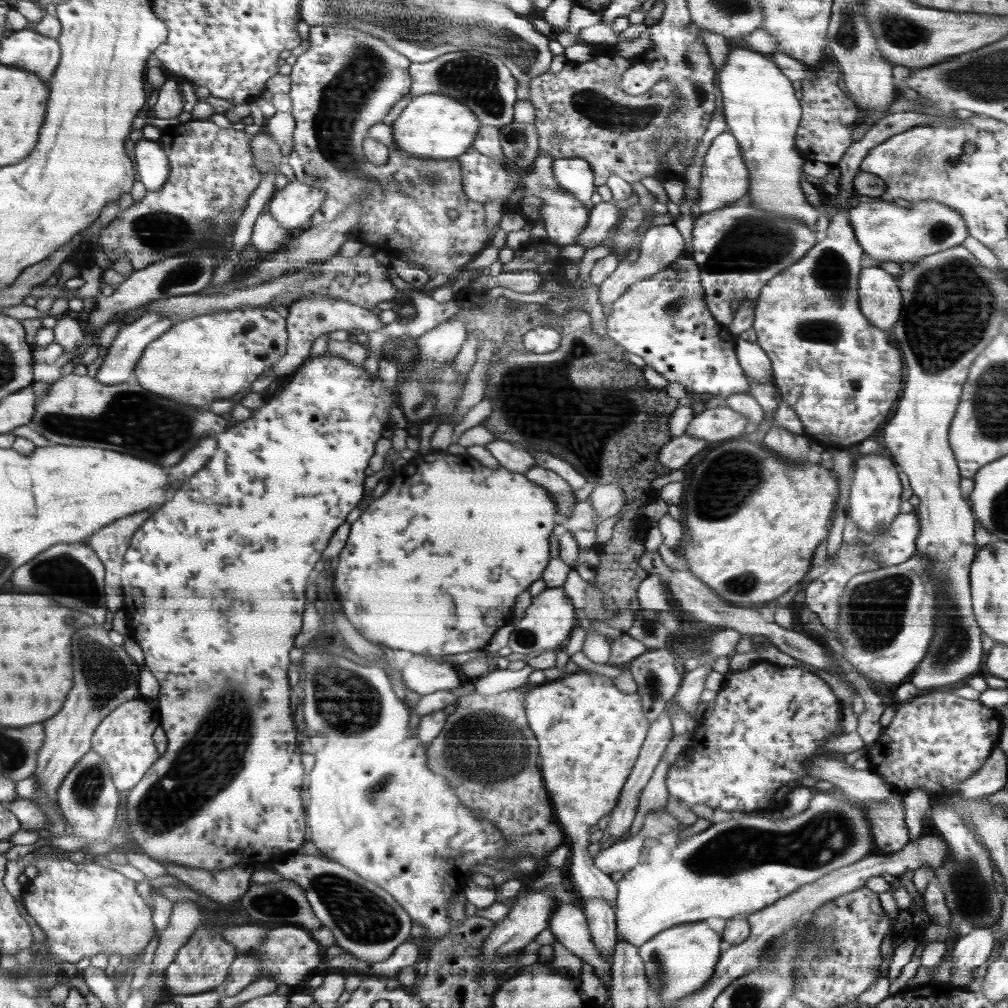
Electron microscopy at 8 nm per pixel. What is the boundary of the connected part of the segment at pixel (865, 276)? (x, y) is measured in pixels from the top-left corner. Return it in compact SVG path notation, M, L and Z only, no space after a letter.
M864 268L860 275L859 295L863 315L870 318L876 328L886 330L896 324L896 318L902 312L902 294L894 276L882 268Z

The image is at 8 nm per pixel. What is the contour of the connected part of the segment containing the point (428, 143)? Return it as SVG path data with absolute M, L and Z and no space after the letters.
M430 92L412 99L391 126L396 141L395 150L442 160L456 159L471 150L483 125L480 125L479 118L468 109L467 105L450 96Z

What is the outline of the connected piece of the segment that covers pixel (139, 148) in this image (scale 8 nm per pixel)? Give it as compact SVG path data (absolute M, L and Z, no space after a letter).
M140 140L135 146L138 179L148 191L158 190L168 180L170 164L164 149L155 141Z

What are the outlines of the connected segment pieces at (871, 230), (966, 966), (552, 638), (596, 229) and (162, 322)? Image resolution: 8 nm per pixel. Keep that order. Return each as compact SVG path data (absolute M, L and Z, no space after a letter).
M930 198L911 203L914 208L908 210L882 199L879 202L860 203L860 206L855 206L848 212L852 228L856 228L856 237L864 252L878 262L916 263L924 259L924 256L962 245L970 235L966 221L957 210L954 212L949 206Z
M976 927L965 936L958 937L951 950L953 975L948 983L956 989L965 989L974 978L978 967L998 951L998 937L988 927Z
M547 587L538 596L532 597L532 603L524 612L524 618L520 618L513 625L510 633L510 642L508 648L512 653L530 654L534 650L548 650L554 648L568 638L568 634L572 632L572 622L574 622L574 606L571 599L561 587Z
M602 201L595 204L590 210L590 222L584 227L576 245L585 250L600 245L608 234L614 230L621 219L622 208L618 204Z
M158 313L138 315L133 323L119 331L97 374L98 381L106 385L128 383L146 346L172 326L174 320Z

